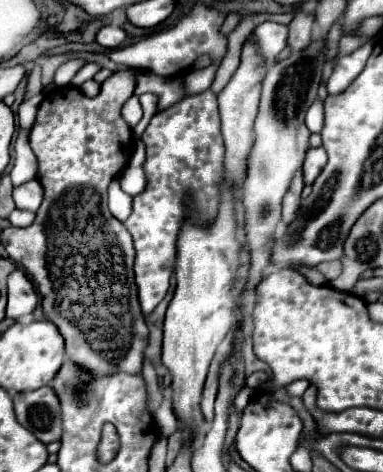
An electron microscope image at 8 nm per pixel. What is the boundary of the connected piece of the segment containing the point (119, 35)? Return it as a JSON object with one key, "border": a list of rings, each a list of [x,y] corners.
{"border":[[[105,25],[105,27],[101,27],[99,33],[97,33],[97,41],[99,41],[103,47],[107,47],[107,49],[119,47],[119,45],[123,43],[123,39],[125,39],[125,31],[123,31],[121,27]]]}

